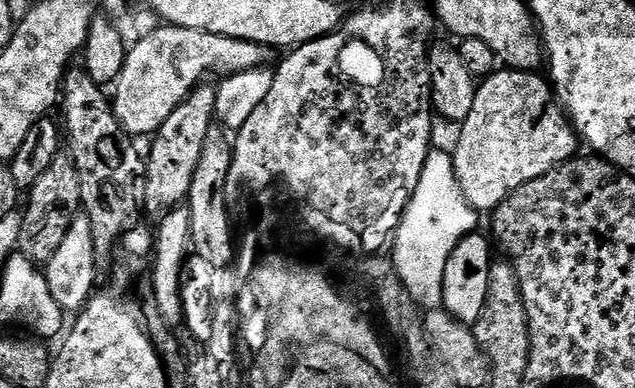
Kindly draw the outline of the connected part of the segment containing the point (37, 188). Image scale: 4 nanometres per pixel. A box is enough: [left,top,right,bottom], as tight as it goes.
[18,155,82,266]

